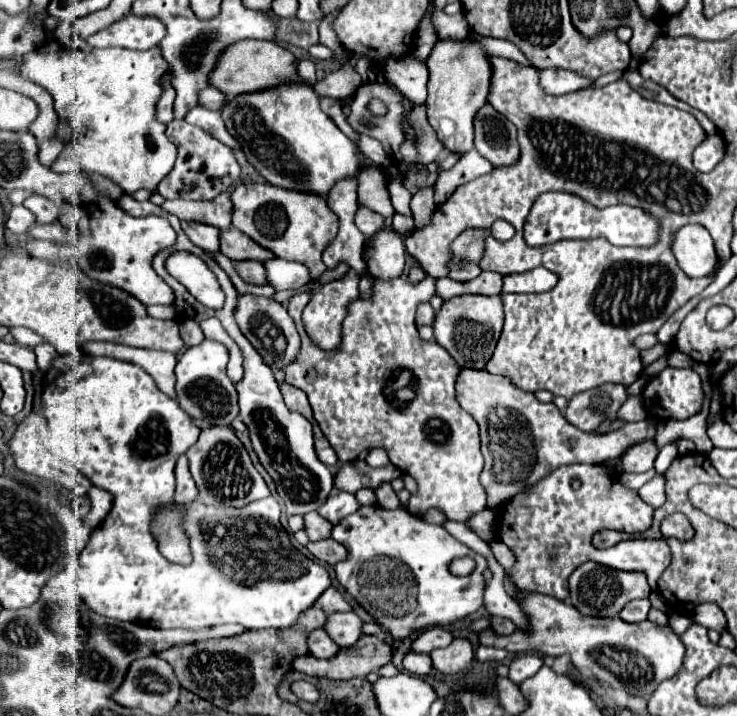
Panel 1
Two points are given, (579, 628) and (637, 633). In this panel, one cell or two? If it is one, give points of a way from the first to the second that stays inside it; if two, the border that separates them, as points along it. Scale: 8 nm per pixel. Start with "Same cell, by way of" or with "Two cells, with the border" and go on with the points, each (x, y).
Same cell, by way of (608, 637)

